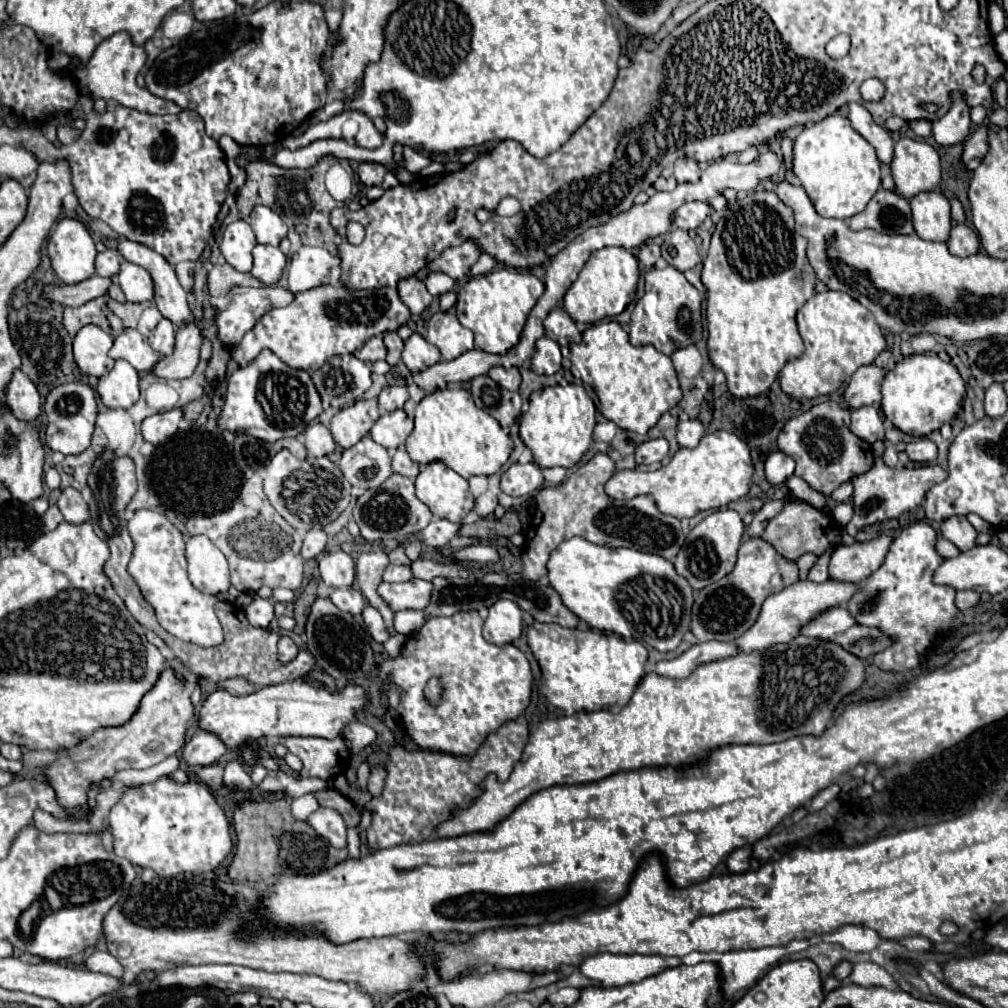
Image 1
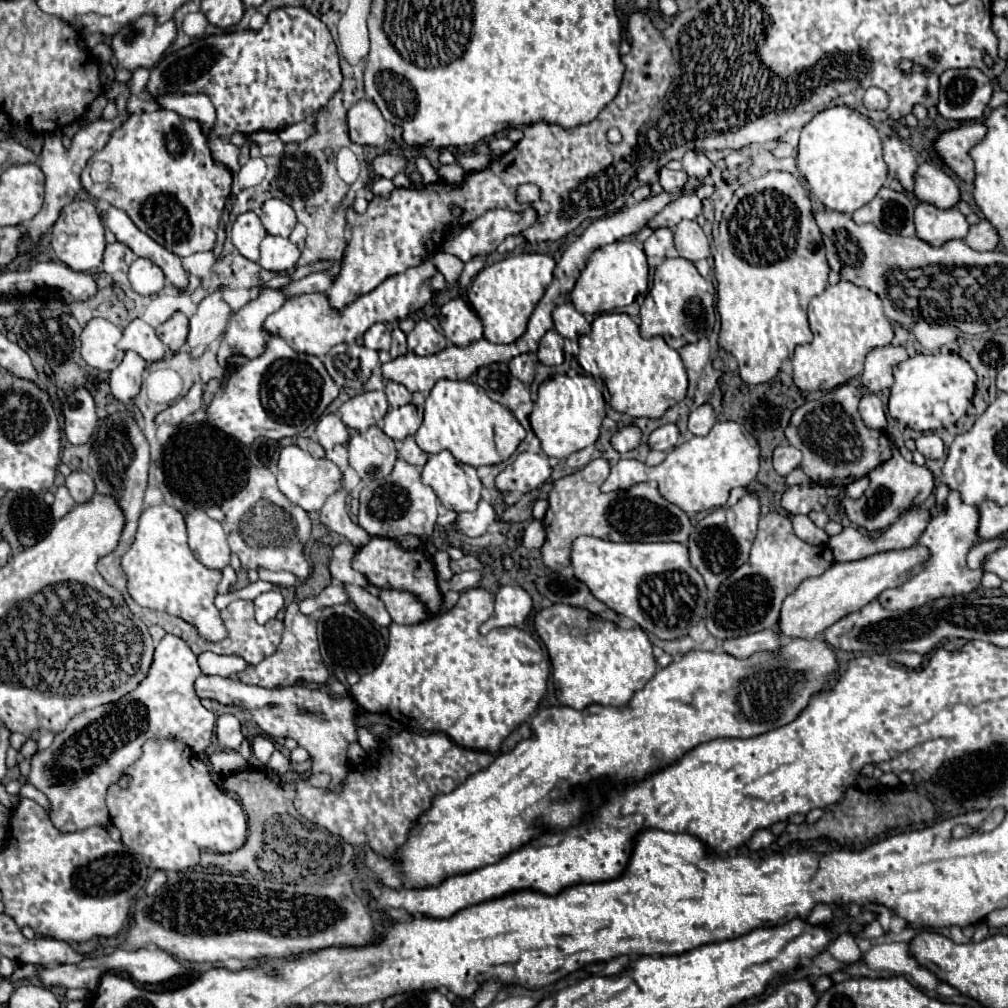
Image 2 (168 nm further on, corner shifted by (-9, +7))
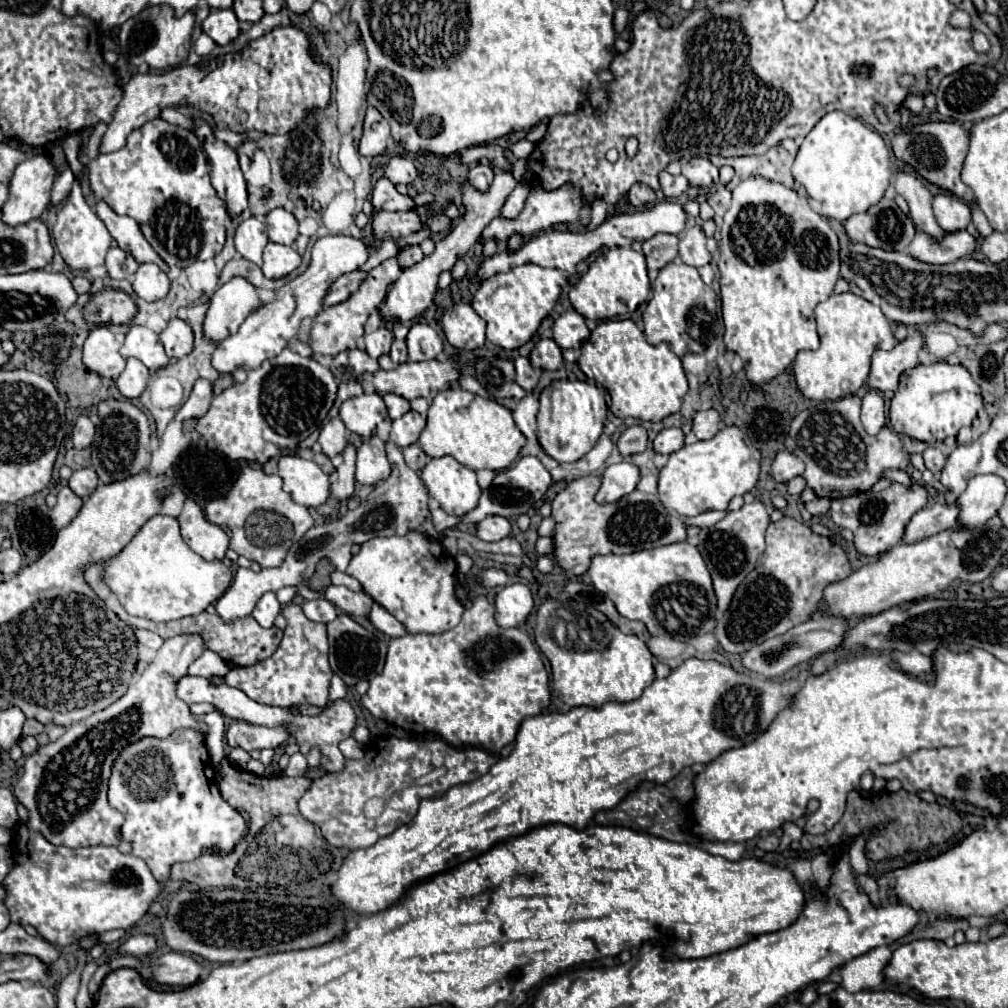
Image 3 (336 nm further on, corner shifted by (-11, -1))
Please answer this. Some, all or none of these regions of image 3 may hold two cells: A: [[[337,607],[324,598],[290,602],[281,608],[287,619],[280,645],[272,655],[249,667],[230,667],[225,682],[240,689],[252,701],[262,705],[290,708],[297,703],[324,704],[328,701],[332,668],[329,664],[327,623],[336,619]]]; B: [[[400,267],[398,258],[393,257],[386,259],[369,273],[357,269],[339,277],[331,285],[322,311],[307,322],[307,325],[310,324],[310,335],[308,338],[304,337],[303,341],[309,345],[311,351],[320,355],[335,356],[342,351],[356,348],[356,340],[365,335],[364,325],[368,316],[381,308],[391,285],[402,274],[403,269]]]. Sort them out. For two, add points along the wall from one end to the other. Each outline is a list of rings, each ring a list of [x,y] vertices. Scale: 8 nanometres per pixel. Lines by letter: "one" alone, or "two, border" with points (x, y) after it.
A: two, border (300, 602), (303, 612), (311, 620), (326, 624)
B: two, border (368, 273), (359, 287), (349, 297), (338, 304), (323, 307)

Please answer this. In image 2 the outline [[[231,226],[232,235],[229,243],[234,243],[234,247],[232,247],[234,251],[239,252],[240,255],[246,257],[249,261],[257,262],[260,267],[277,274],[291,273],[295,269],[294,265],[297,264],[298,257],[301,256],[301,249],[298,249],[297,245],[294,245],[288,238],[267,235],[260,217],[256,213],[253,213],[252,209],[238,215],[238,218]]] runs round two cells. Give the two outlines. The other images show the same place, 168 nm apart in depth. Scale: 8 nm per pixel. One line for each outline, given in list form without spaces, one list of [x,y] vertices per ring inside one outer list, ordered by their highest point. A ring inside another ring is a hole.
[[[249,210],[238,215],[233,222],[229,243],[234,243],[234,251],[237,251],[249,261],[257,262],[260,258],[259,247],[261,241],[266,237],[264,225],[260,217]]]
[[[267,235],[261,241],[257,261],[260,267],[277,274],[291,273],[300,257],[300,250],[288,238]]]

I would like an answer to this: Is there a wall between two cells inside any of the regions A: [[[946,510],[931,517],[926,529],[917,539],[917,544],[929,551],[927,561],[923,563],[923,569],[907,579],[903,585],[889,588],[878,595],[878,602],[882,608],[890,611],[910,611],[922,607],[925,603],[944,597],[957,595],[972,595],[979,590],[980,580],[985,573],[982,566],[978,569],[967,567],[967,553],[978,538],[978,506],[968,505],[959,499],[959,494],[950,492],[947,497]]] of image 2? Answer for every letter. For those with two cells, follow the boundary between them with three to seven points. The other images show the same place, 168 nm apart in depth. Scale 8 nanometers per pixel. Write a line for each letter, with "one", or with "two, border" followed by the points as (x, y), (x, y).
A: one

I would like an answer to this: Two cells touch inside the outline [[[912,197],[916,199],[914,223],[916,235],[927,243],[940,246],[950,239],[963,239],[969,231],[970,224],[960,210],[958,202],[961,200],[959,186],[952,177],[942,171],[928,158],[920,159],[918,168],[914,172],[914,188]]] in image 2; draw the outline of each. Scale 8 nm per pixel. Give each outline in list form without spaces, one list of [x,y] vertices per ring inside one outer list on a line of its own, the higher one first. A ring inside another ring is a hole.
[[[928,158],[920,159],[914,172],[912,197],[916,202],[933,203],[939,208],[955,207],[961,200],[956,182]]]
[[[916,202],[914,212],[916,235],[927,243],[940,246],[950,239],[963,239],[970,224],[958,206],[939,208],[933,203]]]

